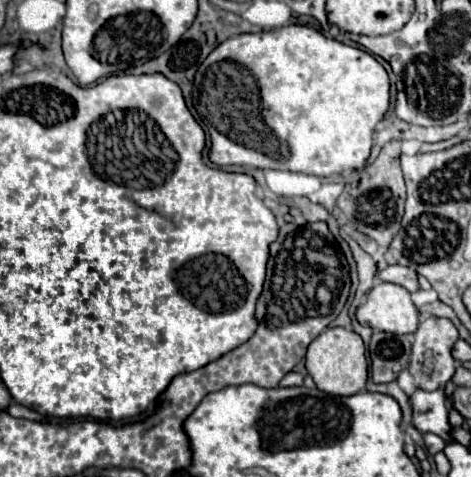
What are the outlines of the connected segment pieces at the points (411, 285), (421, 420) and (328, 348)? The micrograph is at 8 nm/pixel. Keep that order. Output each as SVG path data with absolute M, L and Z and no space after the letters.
M389 265L383 271L377 273L377 277L381 281L389 281L389 283L397 283L401 287L405 287L409 293L419 291L419 281L417 281L417 273L405 265Z
M417 389L409 397L409 401L413 409L413 425L419 433L435 433L441 439L445 439L445 443L453 443L443 389L437 391Z
M327 327L307 347L305 367L307 373L313 377L315 385L325 393L333 393L333 395L359 393L365 389L365 381L367 381L367 359L365 359L363 339L355 331L343 327Z

